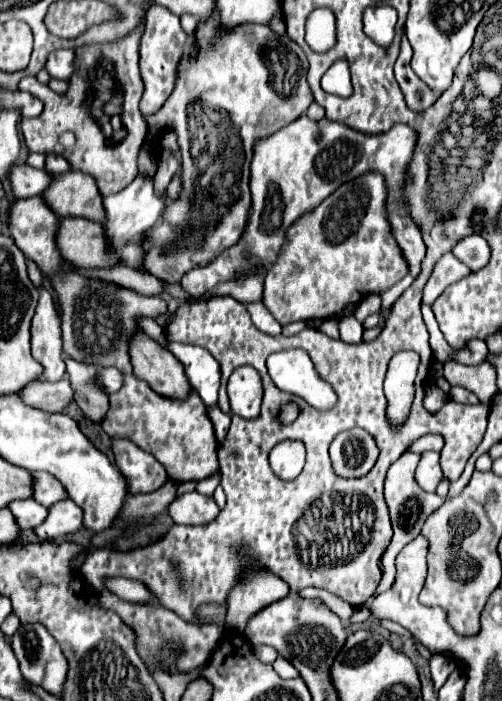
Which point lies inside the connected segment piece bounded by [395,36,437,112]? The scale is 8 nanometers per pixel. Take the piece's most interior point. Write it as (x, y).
(418, 97)

